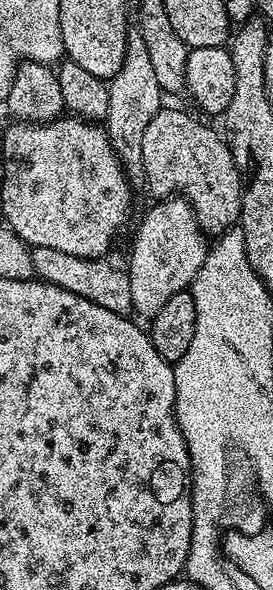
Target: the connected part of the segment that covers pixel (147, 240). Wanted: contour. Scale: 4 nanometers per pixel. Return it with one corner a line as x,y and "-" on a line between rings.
160,198
145,214
132,240
126,271
130,280
131,311
137,317
151,318
162,310
166,298
191,289
194,278
208,257
209,237
198,226
194,210
183,198

